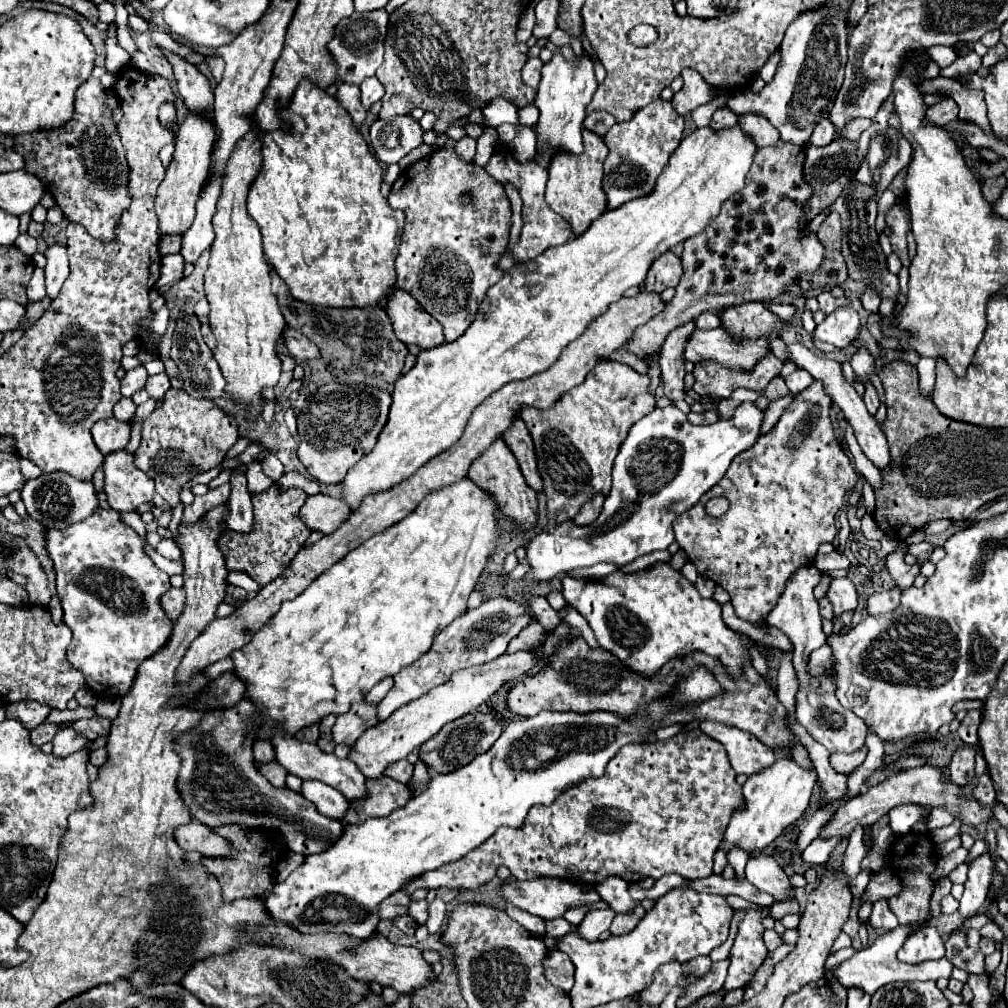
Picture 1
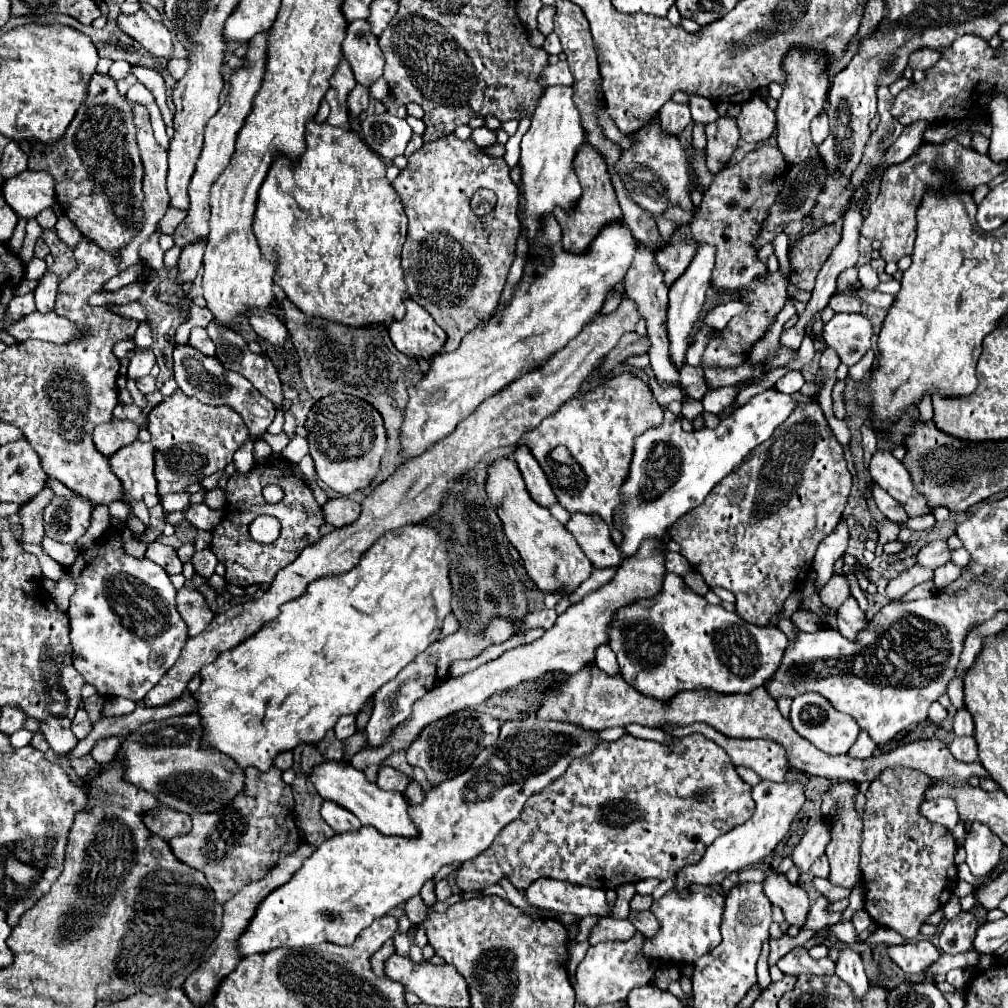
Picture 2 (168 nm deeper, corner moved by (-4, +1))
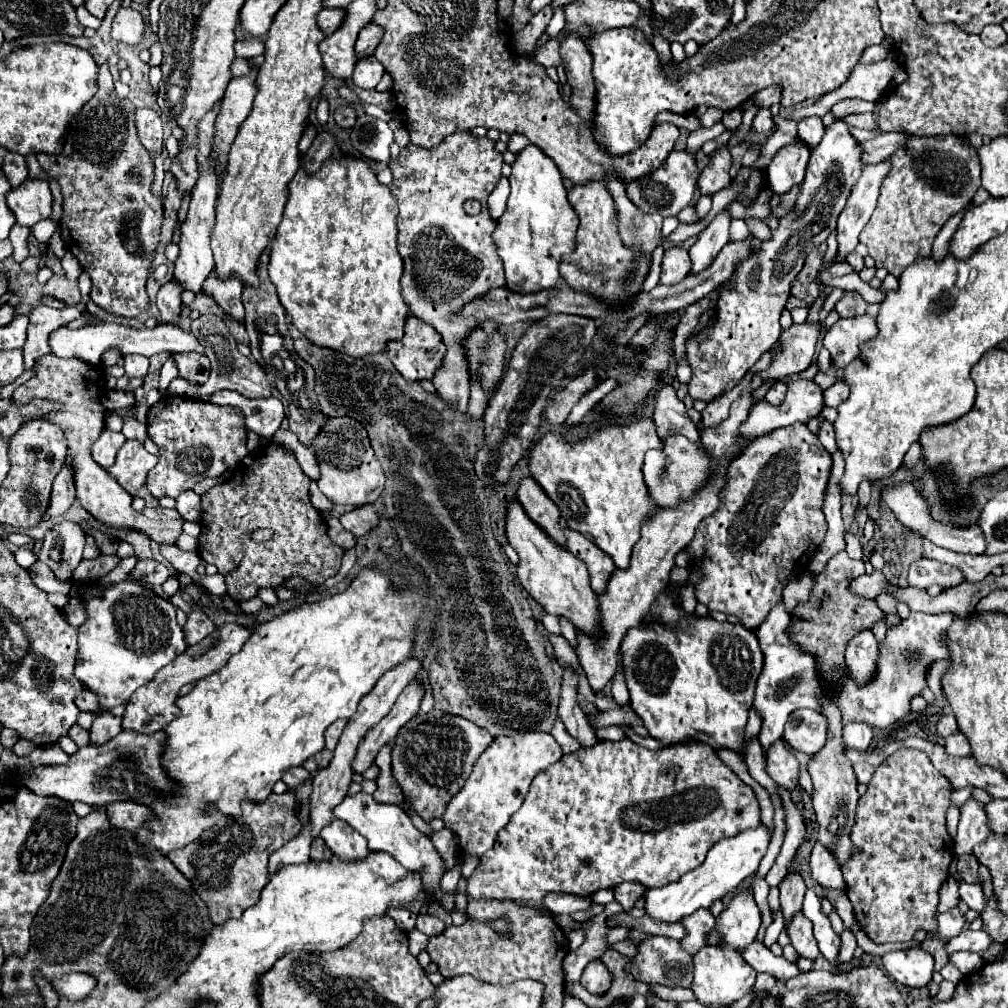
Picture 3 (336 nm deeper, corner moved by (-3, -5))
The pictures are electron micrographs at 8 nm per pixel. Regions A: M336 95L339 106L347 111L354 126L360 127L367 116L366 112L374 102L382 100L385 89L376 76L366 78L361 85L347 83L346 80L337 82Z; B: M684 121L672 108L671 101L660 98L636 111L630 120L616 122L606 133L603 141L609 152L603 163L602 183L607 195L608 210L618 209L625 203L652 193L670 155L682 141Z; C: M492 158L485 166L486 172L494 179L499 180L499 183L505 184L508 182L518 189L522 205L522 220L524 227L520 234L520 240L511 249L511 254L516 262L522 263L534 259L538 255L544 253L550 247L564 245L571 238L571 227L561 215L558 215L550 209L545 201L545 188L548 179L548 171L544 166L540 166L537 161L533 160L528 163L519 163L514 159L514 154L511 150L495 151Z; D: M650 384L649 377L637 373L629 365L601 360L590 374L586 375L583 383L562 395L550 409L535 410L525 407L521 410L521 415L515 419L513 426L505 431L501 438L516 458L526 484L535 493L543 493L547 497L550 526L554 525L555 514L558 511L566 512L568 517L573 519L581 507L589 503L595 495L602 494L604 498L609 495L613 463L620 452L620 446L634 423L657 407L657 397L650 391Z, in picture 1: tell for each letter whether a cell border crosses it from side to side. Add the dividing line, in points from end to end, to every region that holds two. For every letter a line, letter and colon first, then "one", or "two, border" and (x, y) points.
A: two, border (359, 85), (359, 101), (366, 111)
B: one
C: one
D: two, border (518, 416), (529, 432), (533, 444), (536, 468), (542, 480), (543, 492)

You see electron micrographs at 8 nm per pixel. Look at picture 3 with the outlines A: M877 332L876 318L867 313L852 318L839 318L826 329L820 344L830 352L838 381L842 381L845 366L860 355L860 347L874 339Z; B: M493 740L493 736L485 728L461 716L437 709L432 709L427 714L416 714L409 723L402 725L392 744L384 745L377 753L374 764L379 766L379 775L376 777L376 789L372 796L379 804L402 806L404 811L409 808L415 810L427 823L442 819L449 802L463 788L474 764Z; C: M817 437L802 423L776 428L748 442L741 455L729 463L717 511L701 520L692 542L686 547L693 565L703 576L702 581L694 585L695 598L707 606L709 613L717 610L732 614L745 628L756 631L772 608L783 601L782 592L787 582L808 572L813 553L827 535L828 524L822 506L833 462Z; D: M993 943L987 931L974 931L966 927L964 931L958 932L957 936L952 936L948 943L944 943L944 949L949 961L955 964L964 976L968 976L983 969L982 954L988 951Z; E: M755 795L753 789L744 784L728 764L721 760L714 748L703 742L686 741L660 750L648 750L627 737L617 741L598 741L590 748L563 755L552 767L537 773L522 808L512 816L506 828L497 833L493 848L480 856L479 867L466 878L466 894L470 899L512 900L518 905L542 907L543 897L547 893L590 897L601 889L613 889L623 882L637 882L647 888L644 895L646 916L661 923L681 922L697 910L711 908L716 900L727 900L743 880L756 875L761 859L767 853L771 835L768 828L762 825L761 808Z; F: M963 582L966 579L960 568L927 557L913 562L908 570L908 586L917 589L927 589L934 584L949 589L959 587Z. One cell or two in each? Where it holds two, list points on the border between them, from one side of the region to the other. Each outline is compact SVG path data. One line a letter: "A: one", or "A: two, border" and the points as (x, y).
A: one
B: two, border (391, 744), (390, 771), (402, 792), (402, 805)
C: one
D: two, border (981, 955), (973, 951), (962, 950), (954, 952), (949, 957)
E: two, border (761, 825), (720, 839), (696, 867), (683, 873), (675, 881), (647, 889)
F: one

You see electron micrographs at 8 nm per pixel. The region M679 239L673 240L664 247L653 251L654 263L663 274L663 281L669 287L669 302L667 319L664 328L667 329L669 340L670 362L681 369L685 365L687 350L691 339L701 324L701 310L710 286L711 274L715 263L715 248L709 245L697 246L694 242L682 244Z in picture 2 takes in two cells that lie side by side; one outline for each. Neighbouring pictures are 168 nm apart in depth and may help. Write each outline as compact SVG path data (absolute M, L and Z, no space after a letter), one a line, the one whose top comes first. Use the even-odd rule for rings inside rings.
M679 239L673 240L653 251L654 263L662 272L663 281L667 287L672 286L684 274L697 251L697 245L694 242L688 241L690 244L682 244L678 241Z
M709 245L697 246L694 259L691 259L690 266L684 274L678 278L672 286L669 286L669 302L667 306L667 319L664 328L667 329L669 340L670 362L681 369L685 365L687 350L691 345L691 339L701 324L701 310L706 298L707 290L710 286L711 274L715 263L715 248Z

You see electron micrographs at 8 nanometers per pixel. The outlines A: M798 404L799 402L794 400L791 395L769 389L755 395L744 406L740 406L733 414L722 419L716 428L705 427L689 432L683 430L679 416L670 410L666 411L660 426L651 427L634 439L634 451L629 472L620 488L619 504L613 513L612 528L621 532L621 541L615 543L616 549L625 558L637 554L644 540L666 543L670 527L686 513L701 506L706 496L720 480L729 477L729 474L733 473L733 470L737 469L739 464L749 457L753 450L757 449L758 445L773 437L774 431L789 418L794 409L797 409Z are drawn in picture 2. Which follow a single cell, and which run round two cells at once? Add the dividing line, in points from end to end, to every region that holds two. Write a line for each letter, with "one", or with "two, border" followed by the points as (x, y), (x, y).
A: one

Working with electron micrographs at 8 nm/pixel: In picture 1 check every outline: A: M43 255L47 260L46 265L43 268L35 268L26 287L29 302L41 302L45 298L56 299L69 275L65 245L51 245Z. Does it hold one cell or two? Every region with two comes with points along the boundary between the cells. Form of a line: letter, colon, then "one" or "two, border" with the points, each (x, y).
A: two, border (43, 268), (44, 288), (47, 297)

